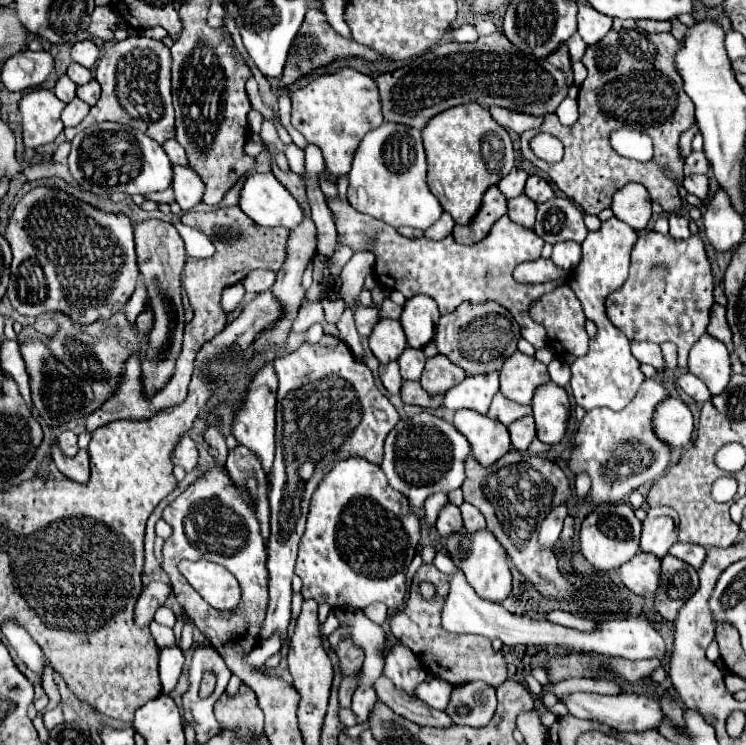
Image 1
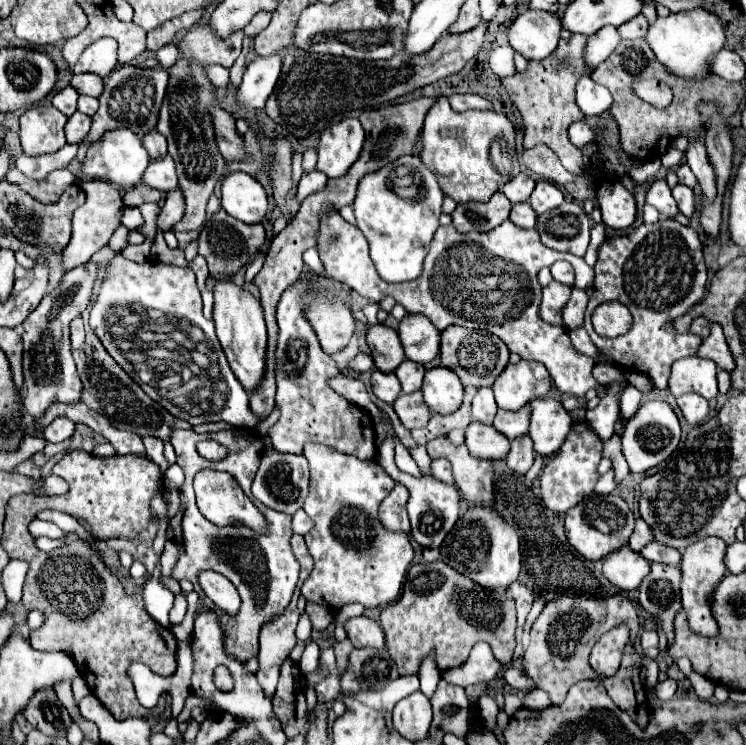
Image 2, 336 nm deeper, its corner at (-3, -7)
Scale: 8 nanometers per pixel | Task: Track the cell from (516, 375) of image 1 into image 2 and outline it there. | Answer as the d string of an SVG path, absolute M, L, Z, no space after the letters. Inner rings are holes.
M520 360L518 364L506 364L504 372L494 382L492 390L496 404L502 410L520 410L524 404L536 398L544 398L552 382L548 370L542 364Z

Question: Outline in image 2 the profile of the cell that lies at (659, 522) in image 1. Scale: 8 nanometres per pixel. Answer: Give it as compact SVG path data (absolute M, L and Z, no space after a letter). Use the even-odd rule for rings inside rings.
M638 518L636 520L636 528L634 528L632 536L630 536L630 548L640 552L650 540L652 540L652 530L648 528L648 524L644 524L642 518Z

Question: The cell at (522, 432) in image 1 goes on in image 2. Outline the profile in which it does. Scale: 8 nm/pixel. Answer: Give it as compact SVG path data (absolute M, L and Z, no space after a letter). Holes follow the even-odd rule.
M518 436L512 440L512 448L510 454L506 458L510 470L518 472L518 474L526 474L534 462L534 448L532 448L532 440L530 436Z

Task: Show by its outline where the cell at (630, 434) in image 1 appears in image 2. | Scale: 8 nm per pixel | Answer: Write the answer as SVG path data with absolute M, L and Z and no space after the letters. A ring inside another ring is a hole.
M628 386L628 388L622 392L620 410L622 410L622 416L624 416L626 420L636 414L636 410L638 410L640 404L642 404L642 398L644 398L644 394L642 394L638 388L634 388L634 386Z

